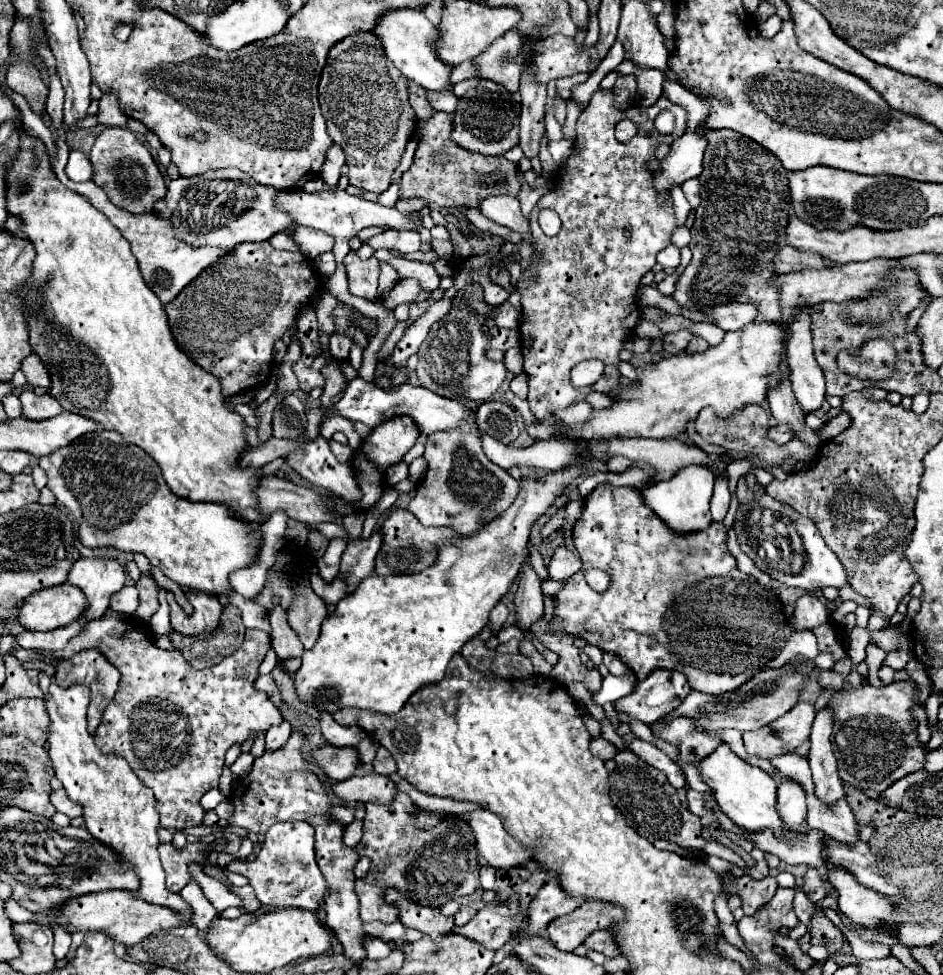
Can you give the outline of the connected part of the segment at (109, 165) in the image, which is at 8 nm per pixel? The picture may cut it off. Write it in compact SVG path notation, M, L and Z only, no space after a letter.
M105 128L89 152L89 162L93 166L93 182L101 186L105 194L109 194L109 200L117 208L123 208L131 214L147 214L153 210L157 200L165 198L167 186L153 156L127 128Z

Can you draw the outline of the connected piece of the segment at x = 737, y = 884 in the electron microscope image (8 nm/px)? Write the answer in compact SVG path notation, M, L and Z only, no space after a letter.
M751 876L733 878L731 894L739 894L741 908L747 916L755 914L757 910L774 896L778 884L774 877L768 876L763 880L755 880Z

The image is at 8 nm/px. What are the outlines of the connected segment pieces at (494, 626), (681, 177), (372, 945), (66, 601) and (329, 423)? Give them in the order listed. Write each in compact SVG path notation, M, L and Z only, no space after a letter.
M499 602L499 604L491 610L489 626L491 626L493 636L497 636L497 632L503 628L503 624L505 624L505 620L507 620L507 614L509 614L509 610L507 610L507 606L505 606L503 602Z
M685 132L671 144L669 154L661 160L661 168L655 172L653 182L657 182L657 190L671 190L681 186L683 182L697 178L703 170L703 152L705 138L695 132Z
M363 938L363 948L367 952L367 958L387 958L391 952L389 944L377 938Z
M69 584L31 594L21 606L17 622L33 632L47 632L71 624L85 610L85 594Z
M329 414L329 418L325 418L325 422L321 422L321 436L331 440L333 432L343 432L349 438L349 446L353 450L359 450L359 434L353 430L353 422L347 418L341 418L341 414Z

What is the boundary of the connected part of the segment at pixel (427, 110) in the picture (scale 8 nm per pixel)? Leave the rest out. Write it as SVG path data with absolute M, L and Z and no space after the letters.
M407 80L407 86L409 86L409 100L411 100L411 106L413 106L417 118L419 120L427 120L429 114L433 112L433 108L429 106L429 102L425 98L427 92L421 86L417 86L415 82L411 82L411 80Z

